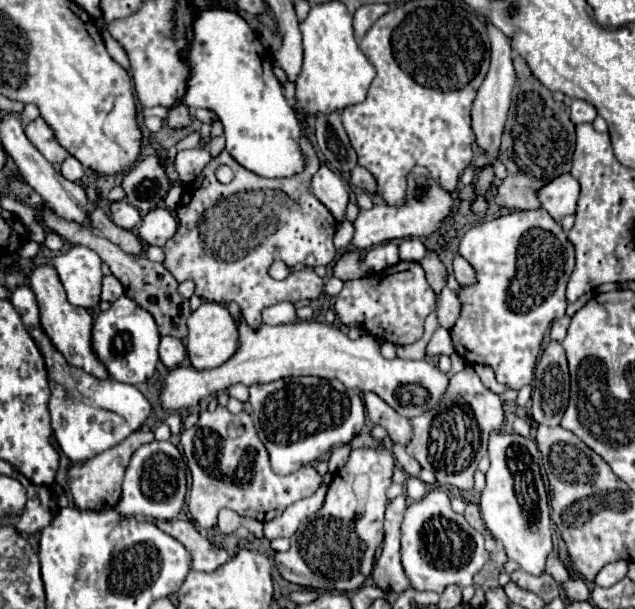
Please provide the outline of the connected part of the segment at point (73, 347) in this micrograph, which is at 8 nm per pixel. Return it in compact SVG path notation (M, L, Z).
M50 264L34 266L34 270L30 274L30 288L36 294L36 302L40 306L42 328L50 336L52 344L68 360L68 364L78 366L78 368L94 374L94 376L108 378L106 368L100 364L100 360L96 360L96 354L92 352L92 342L90 342L90 338L92 338L92 316L90 316L90 312L86 308L78 308L78 306L72 306L68 302L56 268L50 266Z

